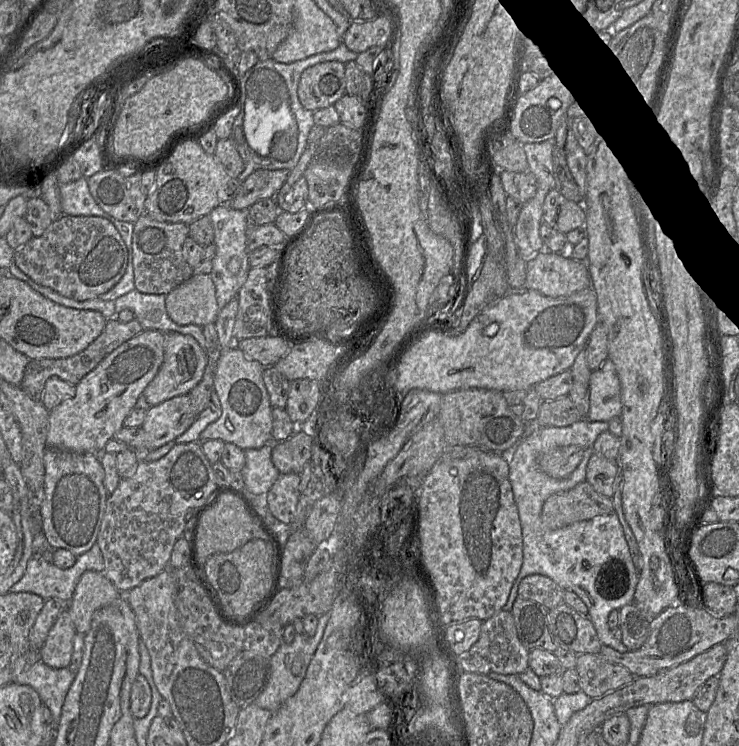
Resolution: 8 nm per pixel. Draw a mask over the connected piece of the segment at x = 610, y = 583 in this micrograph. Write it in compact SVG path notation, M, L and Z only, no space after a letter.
M581 419L567 427L539 428L526 439L521 437L516 447L509 453L509 479L522 528L523 564L502 610L512 612L519 584L525 577L533 574L546 576L564 591L572 591L583 600L588 607L588 617L602 645L626 653L630 650L612 635L607 619L612 610L634 602L639 572L632 561L618 515L613 511L557 530L546 528L541 520L542 508L548 497L568 491L586 481L589 459L582 459L569 477L556 479L539 469L539 457L558 447L570 445L577 445L583 449L592 447L597 437L607 430L609 430L608 422L588 419Z

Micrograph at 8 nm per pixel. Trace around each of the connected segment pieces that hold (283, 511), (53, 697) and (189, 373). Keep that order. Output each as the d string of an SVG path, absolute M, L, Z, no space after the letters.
M281 474L267 493L267 503L272 515L285 525L294 520L300 499L300 474Z
M39 660L18 674L13 682L31 686L39 694L43 704L51 710L53 726L57 729L66 695L75 676L76 673L69 667L55 669Z
M178 332L164 333L164 359L153 380L146 386L142 395L150 406L175 396L188 394L202 379L207 356L193 336Z

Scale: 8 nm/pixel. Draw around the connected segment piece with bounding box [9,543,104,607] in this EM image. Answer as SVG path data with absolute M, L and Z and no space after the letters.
M96 543L86 553L78 556L75 564L68 569L58 568L44 557L34 555L29 559L22 578L9 589L9 592L33 593L44 600L58 600L67 607L80 577L88 570L104 570L101 549Z

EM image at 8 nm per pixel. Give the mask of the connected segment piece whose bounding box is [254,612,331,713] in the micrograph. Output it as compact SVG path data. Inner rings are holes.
M328 612L319 617L316 633L309 640L303 640L301 635L296 634L291 644L282 643L280 645L277 652L270 658L270 678L267 687L256 699L254 704L274 713L288 698L298 691L314 653L323 638L330 615L331 612Z

